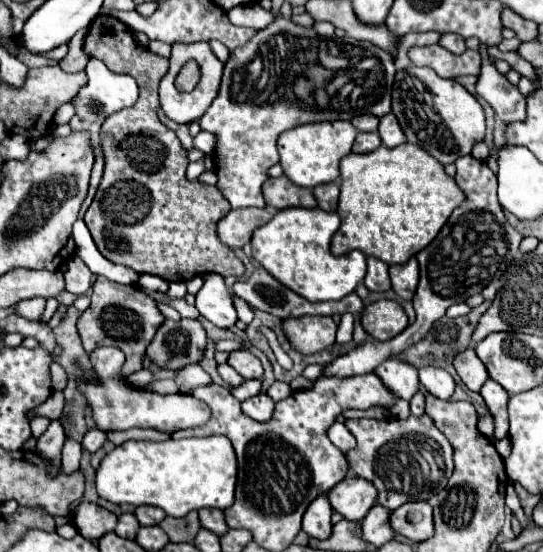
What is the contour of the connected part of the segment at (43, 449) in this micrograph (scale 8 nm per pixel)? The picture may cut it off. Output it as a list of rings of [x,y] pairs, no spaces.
[[[51,420],[45,434],[37,440],[37,452],[47,460],[55,460],[53,472],[57,472],[57,466],[59,466],[59,460],[61,460],[63,440],[65,440],[65,432],[63,432],[63,426],[61,426],[61,420]]]

